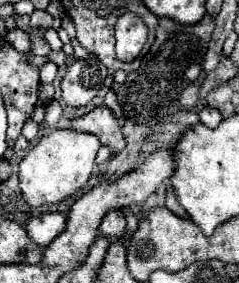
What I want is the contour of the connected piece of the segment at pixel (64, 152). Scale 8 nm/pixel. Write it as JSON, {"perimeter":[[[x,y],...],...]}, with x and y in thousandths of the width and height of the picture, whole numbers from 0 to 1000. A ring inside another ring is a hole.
{"perimeter":[[[230,456],[205,477],[180,477],[79,576],[79,661],[96,675],[96,703],[130,731],[163,731],[188,717],[247,717],[347,668],[389,611],[414,519],[423,505],[406,484],[322,470],[305,456]]]}

